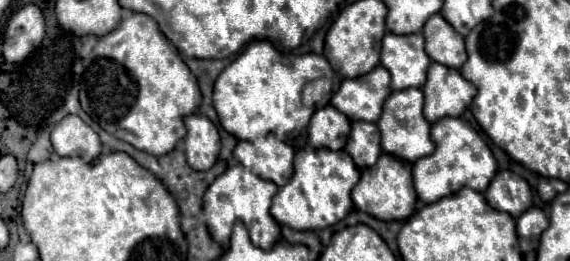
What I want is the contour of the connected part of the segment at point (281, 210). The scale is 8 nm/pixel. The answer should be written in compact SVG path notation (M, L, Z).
M305 147L295 155L295 173L291 181L273 197L271 215L277 223L297 231L319 231L331 227L353 209L351 191L357 181L359 169L355 169L355 163L347 157L347 151Z

